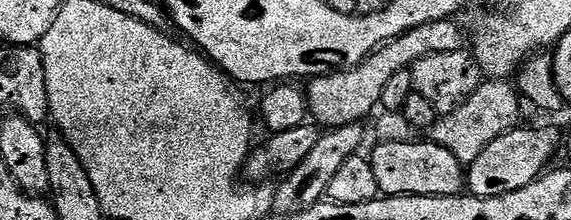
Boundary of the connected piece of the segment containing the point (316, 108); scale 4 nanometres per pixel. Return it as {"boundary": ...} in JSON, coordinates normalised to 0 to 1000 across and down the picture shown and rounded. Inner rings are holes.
{"boundary":[[[783,82],[767,100],[750,100],[676,191],[648,264],[637,264],[627,300],[618,300],[611,318],[585,318],[580,336],[546,359],[539,377],[541,400],[538,395],[539,514],[546,550],[562,582],[637,559],[639,532],[646,514],[651,523],[665,486],[671,395],[678,386],[678,364],[685,364],[685,345],[692,345],[692,327],[715,318],[732,273],[758,241],[804,236],[816,223],[818,155],[813,155],[797,105],[799,95]]]}

